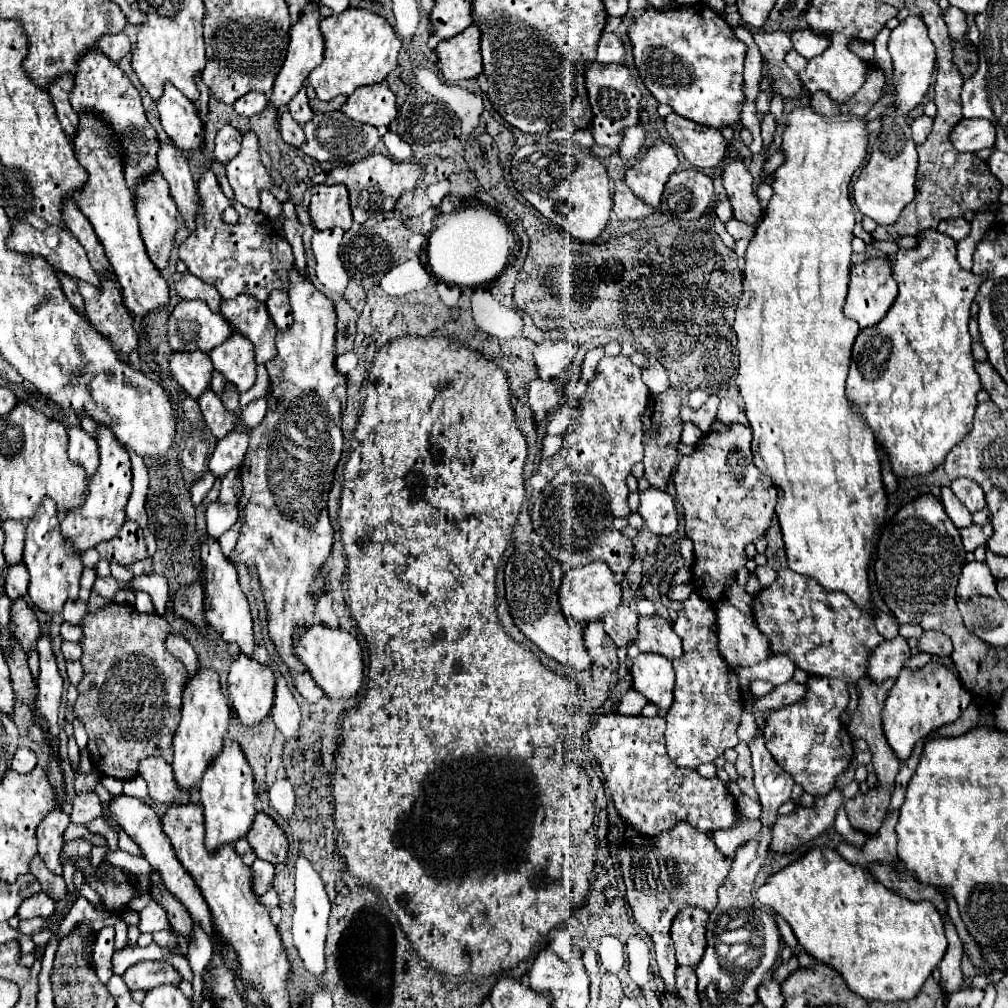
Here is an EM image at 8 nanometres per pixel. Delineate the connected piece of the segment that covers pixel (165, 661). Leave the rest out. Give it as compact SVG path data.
M108 603L104 609L100 609L98 613L90 613L84 617L82 621L82 629L84 629L84 637L80 641L82 645L82 667L84 667L84 677L78 685L78 701L76 701L76 713L80 717L80 721L84 723L86 727L86 733L88 733L88 751L90 751L90 757L96 765L96 769L102 773L102 775L110 775L110 777L116 777L116 779L122 779L122 781L128 781L128 779L134 779L138 775L138 765L144 757L162 757L166 759L168 763L172 761L172 735L178 727L178 721L180 721L180 695L182 695L182 689L184 689L184 679L188 679L188 671L184 667L184 663L180 659L176 659L172 653L168 653L168 649L164 647L164 639L166 635L172 631L168 621L164 617L158 617L154 613L140 613L136 611L136 607L132 605L126 605L126 603Z

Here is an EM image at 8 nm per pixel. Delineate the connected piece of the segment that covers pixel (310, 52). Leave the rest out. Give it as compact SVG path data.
M314 3L314 7L310 7L310 11L306 11L306 13L302 13L298 23L292 25L292 29L290 29L288 55L286 55L286 61L284 61L278 77L276 77L270 101L276 107L286 105L292 99L292 95L296 95L296 91L302 87L308 73L322 63L322 55L324 55L324 37L320 31L320 11L318 11L318 3Z

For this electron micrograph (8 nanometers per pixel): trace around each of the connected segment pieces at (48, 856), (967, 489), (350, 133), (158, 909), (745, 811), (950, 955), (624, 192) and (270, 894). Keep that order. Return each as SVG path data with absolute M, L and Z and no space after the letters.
M52 811L36 829L38 855L54 875L62 875L62 863L58 857L64 841L62 835L68 823L70 823L70 817L64 811Z
M958 477L952 481L950 489L954 491L954 495L968 507L970 513L976 513L980 509L986 507L986 499L984 499L984 491L978 483L974 483L968 477Z
M342 111L314 113L314 117L304 125L304 135L306 135L306 141L302 143L300 149L316 161L330 161L330 163L334 161L354 163L358 159L364 159L366 155L372 153L374 145L380 141L376 127L366 123L356 123L350 117L342 115Z
M150 897L150 903L140 911L140 933L156 933L162 929L170 929L168 915L162 911L162 905Z
M744 793L740 794L740 798L738 800L738 808L742 815L748 817L749 819L759 819L762 808L758 799L750 799Z
M958 935L948 937L948 949L946 955L942 957L938 969L940 969L940 985L944 987L944 991L956 993L962 989L964 985L964 973L960 969L960 961L962 961L962 943L958 939Z
M618 181L614 185L614 213L620 221L628 221L628 219L644 219L648 215L652 215L652 207L648 207L646 203L640 203L640 199L636 199L636 195L632 195L632 191L626 187L624 181Z
M270 887L264 895L260 895L260 897L258 897L258 901L260 901L268 911L272 911L272 909L278 909L278 907L280 907L280 899L278 899L278 893L274 891L274 887Z

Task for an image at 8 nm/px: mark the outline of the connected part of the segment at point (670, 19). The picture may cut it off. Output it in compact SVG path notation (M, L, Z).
M698 3L694 7L676 7L670 11L644 11L644 15L632 23L628 33L634 45L638 73L658 103L670 105L678 115L714 129L730 127L740 119L742 105L746 101L742 73L748 47L736 39L732 27L706 3Z

